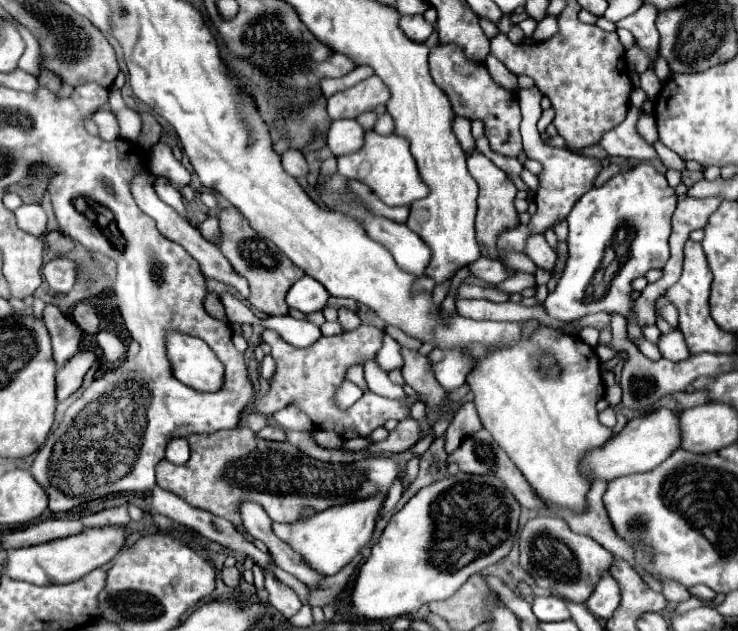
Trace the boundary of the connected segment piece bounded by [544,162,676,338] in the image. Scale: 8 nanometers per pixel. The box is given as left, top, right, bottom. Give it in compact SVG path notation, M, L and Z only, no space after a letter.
M646 162L584 194L568 214L570 256L556 290L548 294L544 302L548 314L570 322L598 310L616 312L628 320L630 338L642 336L632 312L632 282L652 268L664 268L668 262L668 238L674 208L676 198L666 178Z

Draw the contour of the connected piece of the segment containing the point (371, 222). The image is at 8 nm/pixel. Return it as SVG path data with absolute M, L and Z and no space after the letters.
M342 204L342 206L336 206L334 210L342 210L342 212L348 212L350 216L356 216L356 220L360 220L364 228L368 228L368 234L372 236L372 240L384 244L392 252L400 268L404 268L406 272L412 272L414 276L424 276L424 270L428 268L432 258L432 250L406 224L368 216L364 208L356 208L356 204L354 206Z

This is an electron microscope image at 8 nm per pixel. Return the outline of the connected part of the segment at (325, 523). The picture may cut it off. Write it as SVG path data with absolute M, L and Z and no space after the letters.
M376 494L366 500L356 500L356 502L332 506L324 512L318 512L316 516L312 516L308 520L298 520L292 524L274 522L272 530L276 532L276 536L280 540L290 544L292 550L300 552L312 568L330 576L330 574L340 572L372 540L376 520L378 520L384 500L386 500L386 496Z

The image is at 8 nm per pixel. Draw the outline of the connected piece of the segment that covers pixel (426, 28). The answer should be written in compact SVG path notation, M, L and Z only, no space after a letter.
M422 14L402 16L402 18L400 18L400 28L402 28L404 34L406 34L408 38L412 38L414 42L426 42L428 36L434 32L434 26L428 24Z

